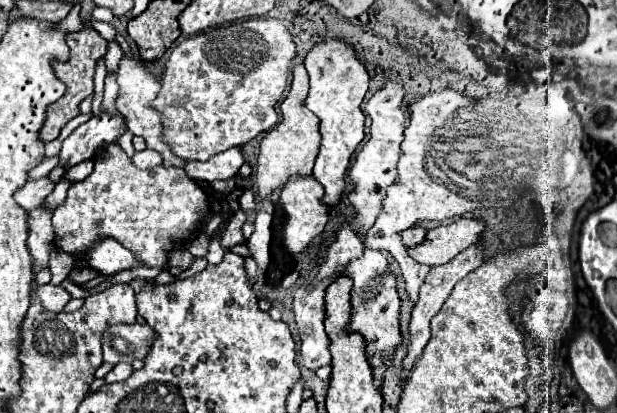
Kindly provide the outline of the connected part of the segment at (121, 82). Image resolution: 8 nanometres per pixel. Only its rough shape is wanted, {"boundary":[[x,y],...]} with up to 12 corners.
{"boundary":[[124,52],[116,82],[116,110],[128,130],[162,156],[184,168],[160,140],[160,116],[148,108],[158,78]]}

